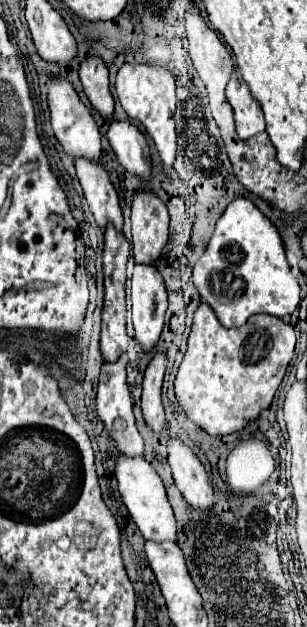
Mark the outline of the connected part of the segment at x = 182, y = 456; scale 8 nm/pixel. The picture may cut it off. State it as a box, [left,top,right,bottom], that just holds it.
[169,439,213,509]

